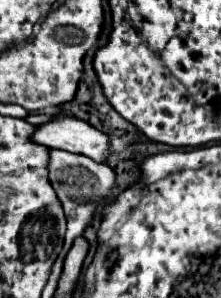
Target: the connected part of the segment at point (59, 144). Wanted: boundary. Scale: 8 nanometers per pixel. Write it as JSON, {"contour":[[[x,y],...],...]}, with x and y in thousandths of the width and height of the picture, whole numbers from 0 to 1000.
{"contour":[[[253,386],[235,406],[172,419],[145,453],[145,473],[208,487],[226,500],[362,513],[452,547],[498,513],[498,480],[480,446],[452,446],[371,399],[299,386]]]}

